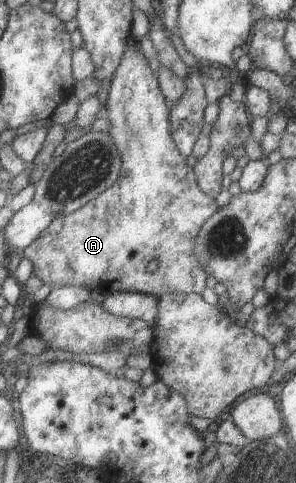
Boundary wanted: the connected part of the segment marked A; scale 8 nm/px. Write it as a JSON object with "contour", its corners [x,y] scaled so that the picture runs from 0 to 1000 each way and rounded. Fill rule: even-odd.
{"contour":[[[443,77],[439,91],[429,95],[422,116],[412,118],[412,130],[402,133],[399,147],[385,155],[378,178],[372,180],[365,215],[358,217],[358,234],[351,240],[368,248],[375,265],[368,275],[382,282],[389,296],[405,308],[416,323],[416,354],[412,364],[395,373],[395,379],[358,391],[341,404],[321,408],[291,427],[236,441],[189,449],[166,472],[115,499],[98,505],[74,522],[78,532],[98,534],[115,545],[115,565],[145,586],[172,596],[203,596],[213,592],[287,592],[307,596],[314,607],[341,607],[358,611],[375,605],[459,602],[524,609],[541,619],[541,646],[527,675],[520,677],[520,704],[514,706],[507,735],[514,741],[514,760],[534,776],[534,783],[551,787],[568,799],[615,814],[635,830],[639,851],[659,863],[686,863],[693,867],[733,867],[733,859],[814,814],[841,810],[841,805],[875,805],[885,797],[905,795],[912,776],[922,772],[929,743],[922,739],[919,714],[892,702],[892,698],[855,689],[841,679],[807,677],[780,667],[767,656],[767,648],[750,640],[736,640],[713,629],[699,629],[676,613],[693,596],[696,565],[682,559],[682,551],[669,545],[659,532],[659,505],[679,466],[733,437],[736,429],[726,422],[723,410],[686,400],[682,391],[662,379],[655,346],[639,346],[625,323],[605,313],[601,300],[591,296],[584,280],[584,259],[574,244],[574,215],[561,197],[541,178],[541,168],[527,147],[510,143],[510,135],[497,128],[497,118],[473,104],[470,85]],[[530,536],[537,555],[510,565],[503,561],[503,545]]]}

